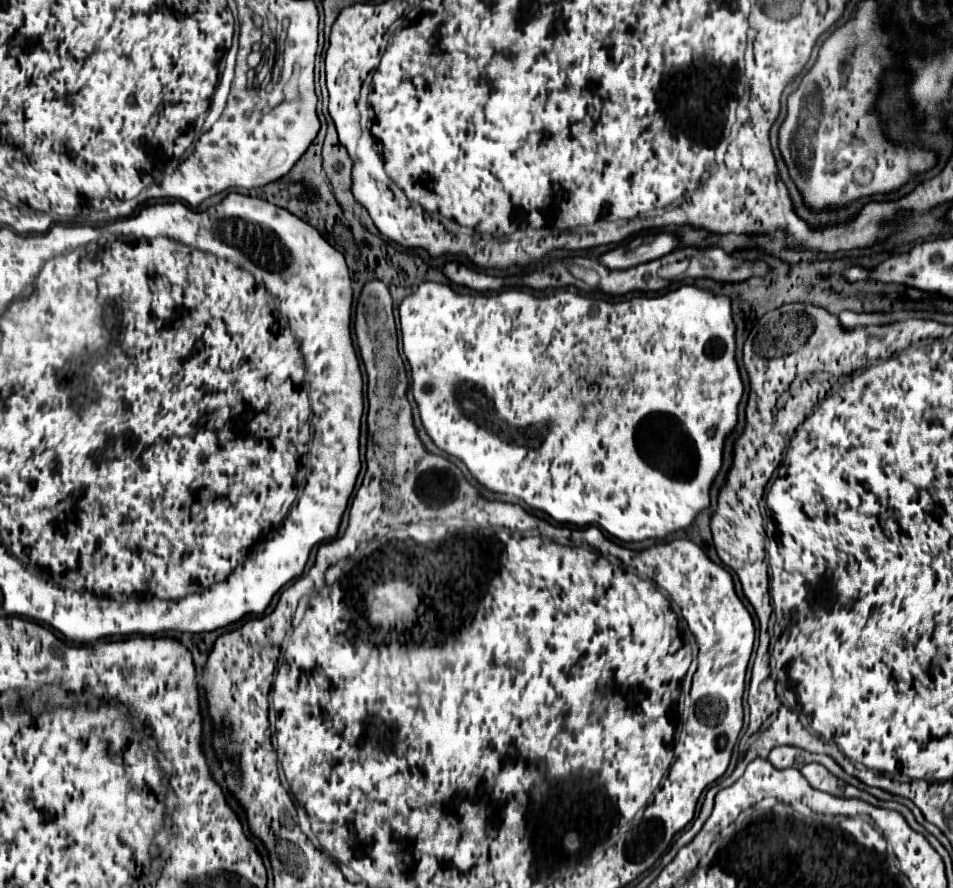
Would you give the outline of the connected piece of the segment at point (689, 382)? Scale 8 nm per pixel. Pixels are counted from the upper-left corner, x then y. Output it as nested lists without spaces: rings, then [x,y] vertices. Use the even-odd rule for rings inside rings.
[[[421,282],[399,304],[399,320],[403,352],[409,362],[409,388],[419,408],[423,430],[439,450],[467,466],[477,486],[495,494],[515,496],[529,508],[541,510],[557,522],[569,522],[579,528],[599,524],[599,528],[623,542],[665,538],[673,532],[685,530],[693,524],[695,516],[711,504],[709,490],[723,466],[725,438],[737,428],[739,404],[745,390],[739,368],[735,366],[735,322],[731,314],[731,300],[709,290],[689,288],[695,286],[681,286],[651,298],[637,296],[631,300],[614,302],[591,296],[589,298],[567,288],[541,298],[525,290],[501,290],[497,294],[457,294],[447,284]]]

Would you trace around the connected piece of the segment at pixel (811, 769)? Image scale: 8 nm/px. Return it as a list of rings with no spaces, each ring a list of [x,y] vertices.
[[[805,764],[799,772],[805,776],[805,780],[807,780],[813,788],[817,788],[817,790],[821,790],[821,792],[827,792],[827,794],[833,794],[833,796],[843,796],[843,798],[845,798],[845,796],[847,796],[847,798],[861,798],[861,800],[865,800],[865,802],[869,802],[869,804],[873,804],[873,806],[887,808],[887,810],[897,810],[897,812],[903,814],[903,818],[907,820],[907,824],[909,824],[913,830],[923,832],[923,828],[917,828],[919,824],[915,822],[915,818],[913,818],[913,814],[911,814],[909,808],[905,808],[903,804],[897,804],[897,802],[883,802],[883,800],[877,800],[875,796],[871,796],[871,794],[867,794],[867,792],[861,792],[859,788],[853,788],[853,786],[845,784],[843,780],[835,778],[835,776],[833,776],[825,766],[821,766],[821,764]]]

